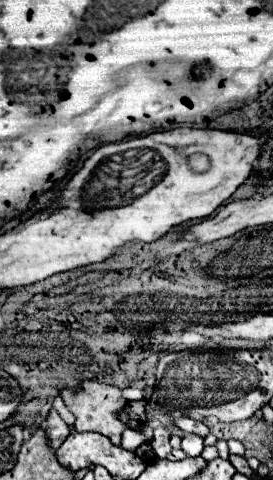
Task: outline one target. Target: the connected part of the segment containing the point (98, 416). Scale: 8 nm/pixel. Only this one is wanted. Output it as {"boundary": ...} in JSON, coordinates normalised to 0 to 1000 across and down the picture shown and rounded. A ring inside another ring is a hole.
{"boundary":[[[330,792],[300,825],[256,825],[256,817],[220,817],[220,825],[249,854],[278,867],[278,900],[359,900],[418,925],[440,925],[440,908],[462,888],[425,871],[425,863],[469,842],[440,808]]]}

